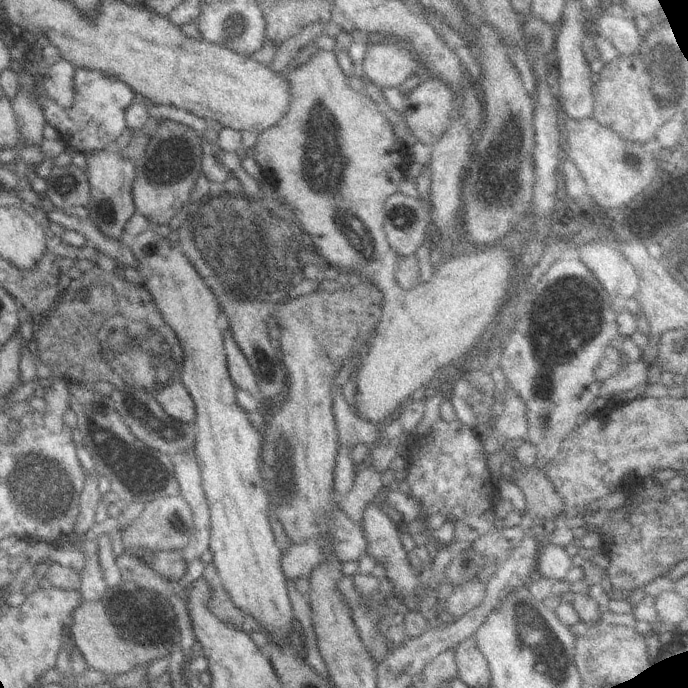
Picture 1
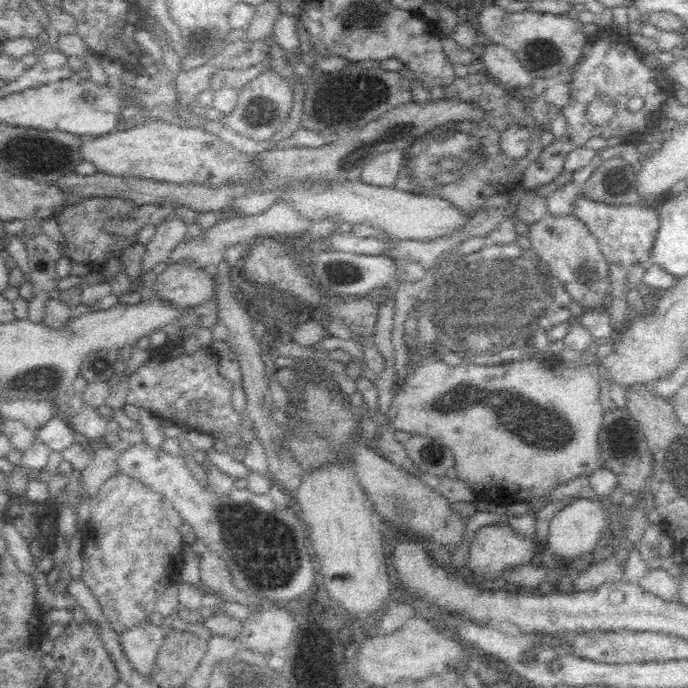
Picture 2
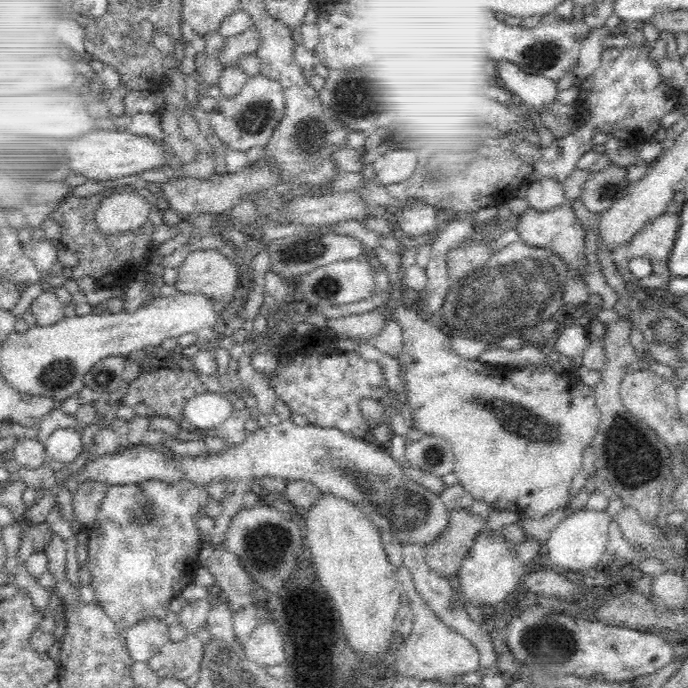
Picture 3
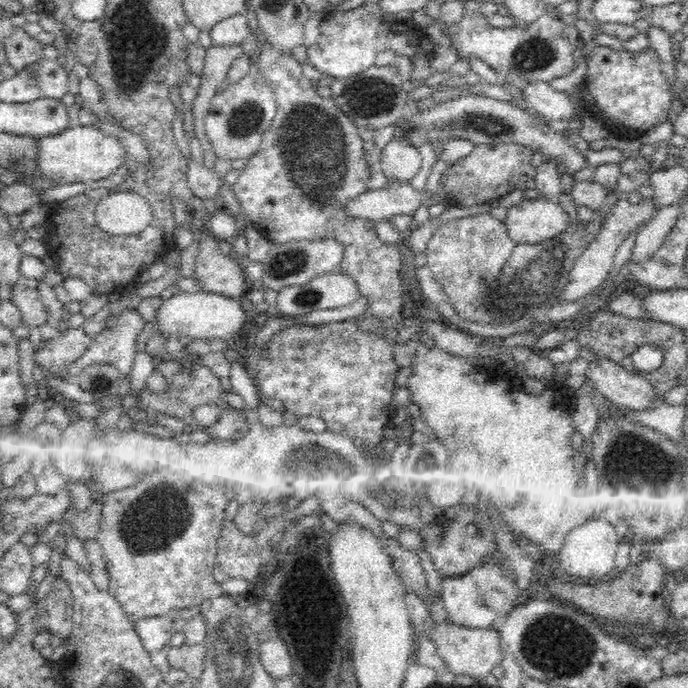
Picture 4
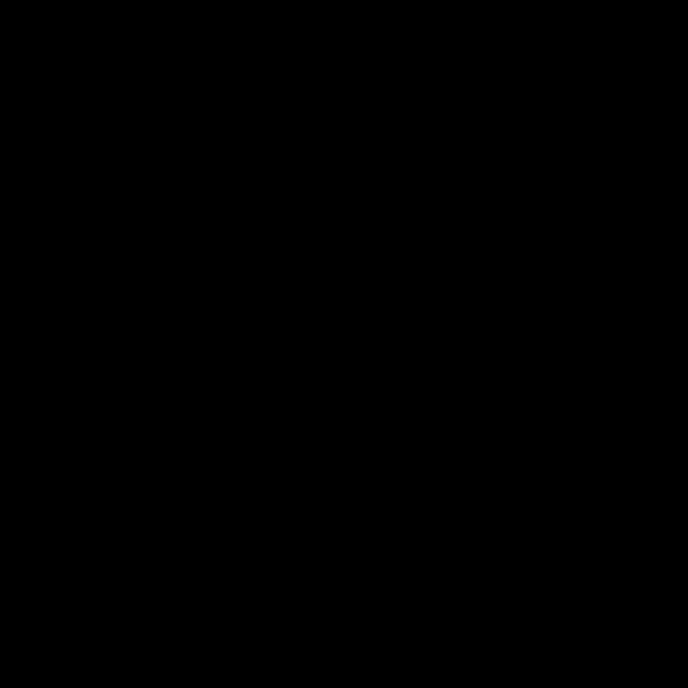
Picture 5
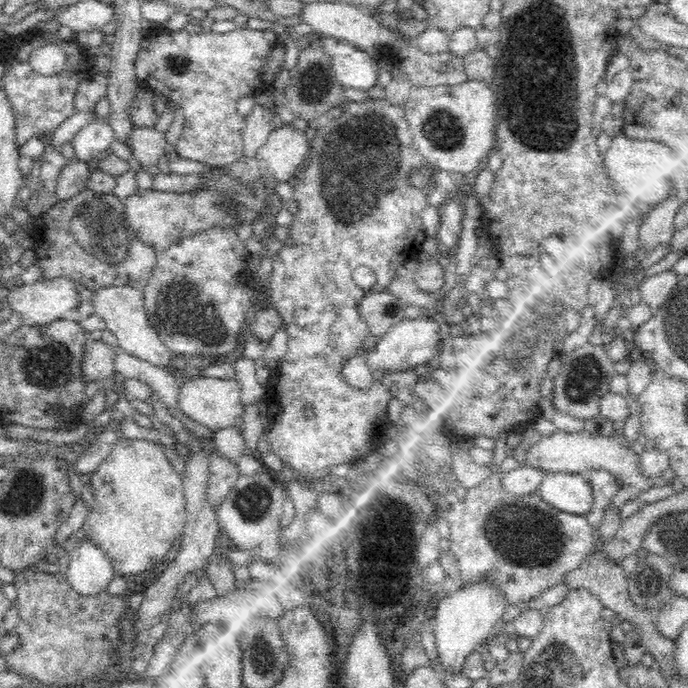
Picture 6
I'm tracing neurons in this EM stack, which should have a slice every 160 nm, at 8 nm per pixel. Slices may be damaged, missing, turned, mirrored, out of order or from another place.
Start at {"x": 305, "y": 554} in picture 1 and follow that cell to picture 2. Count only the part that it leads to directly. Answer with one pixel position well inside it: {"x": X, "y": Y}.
{"x": 171, "y": 230}

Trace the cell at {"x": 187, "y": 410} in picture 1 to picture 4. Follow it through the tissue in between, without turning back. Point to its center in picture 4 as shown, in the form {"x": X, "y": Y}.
{"x": 397, "y": 161}

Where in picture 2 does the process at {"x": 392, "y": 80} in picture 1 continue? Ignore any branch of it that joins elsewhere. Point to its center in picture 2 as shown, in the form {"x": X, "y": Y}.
{"x": 574, "y": 532}

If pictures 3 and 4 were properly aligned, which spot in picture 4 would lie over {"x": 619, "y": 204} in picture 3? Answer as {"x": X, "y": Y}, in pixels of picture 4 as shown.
{"x": 613, "y": 203}

